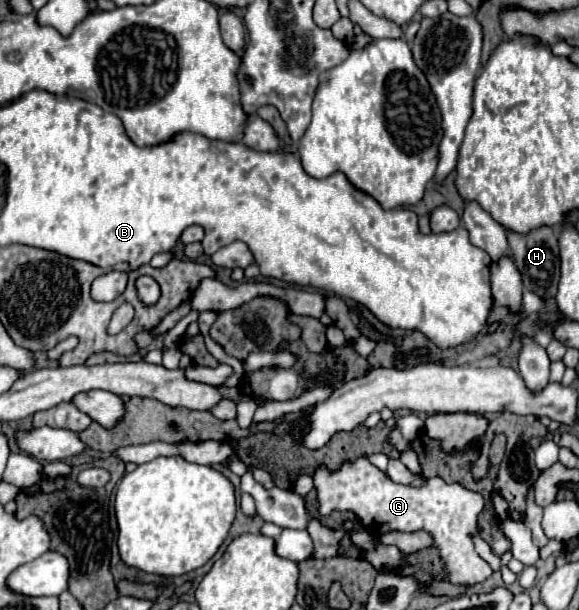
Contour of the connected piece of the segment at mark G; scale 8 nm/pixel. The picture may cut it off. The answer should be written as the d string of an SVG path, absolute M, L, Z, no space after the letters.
M365 456L345 462L339 470L329 470L327 466L317 466L315 474L315 490L319 500L319 512L323 516L333 510L353 512L365 530L375 534L385 534L391 530L401 532L417 532L427 530L435 538L435 546L439 548L441 558L447 566L447 576L453 584L479 584L493 574L491 566L479 558L473 548L469 534L477 532L477 516L485 506L485 500L479 492L467 490L461 484L447 484L441 478L431 478L423 488L395 484L387 474L375 468Z

